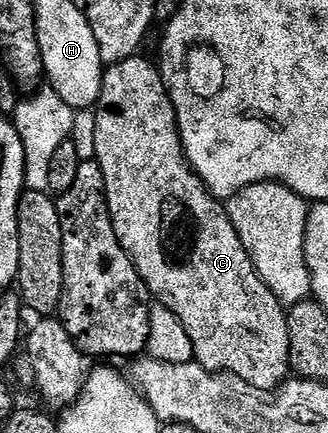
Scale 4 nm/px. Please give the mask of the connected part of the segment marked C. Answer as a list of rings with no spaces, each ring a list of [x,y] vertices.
[[[136,55],[119,61],[115,65],[106,66],[103,82],[100,84],[98,104],[94,106],[93,113],[95,113],[95,153],[93,153],[93,157],[94,160],[98,161],[101,167],[101,175],[105,179],[107,210],[111,216],[113,231],[117,235],[121,247],[137,267],[148,294],[158,304],[164,305],[169,311],[173,311],[173,315],[177,315],[181,327],[193,343],[194,360],[198,365],[205,367],[210,373],[226,373],[233,377],[240,377],[242,381],[258,389],[278,389],[284,381],[288,380],[287,360],[292,360],[293,357],[288,314],[285,312],[284,306],[279,304],[278,299],[269,291],[269,287],[256,273],[255,264],[251,262],[251,256],[245,251],[233,223],[227,218],[226,208],[203,186],[203,181],[191,170],[186,157],[183,156],[183,144],[179,139],[175,109],[171,106],[171,99],[167,95],[167,85],[163,81],[163,74],[152,62],[150,65],[143,58],[143,55]]]

